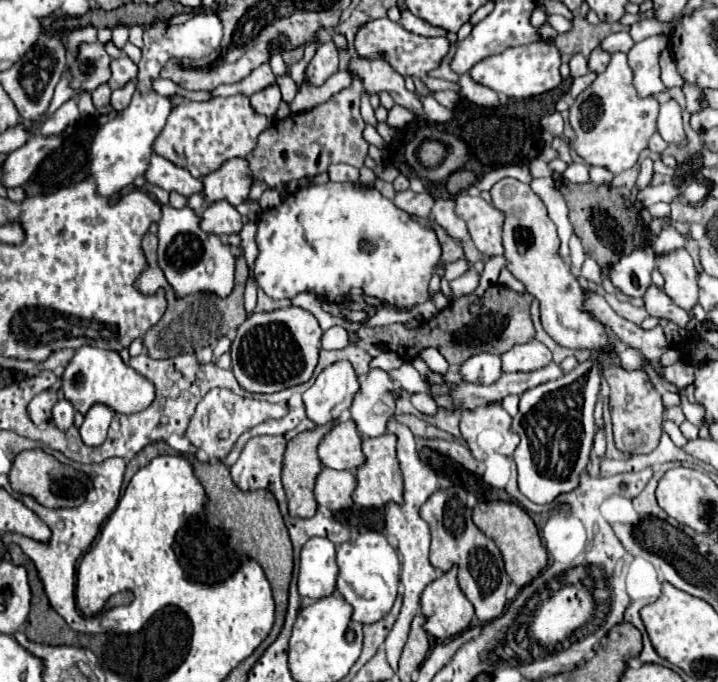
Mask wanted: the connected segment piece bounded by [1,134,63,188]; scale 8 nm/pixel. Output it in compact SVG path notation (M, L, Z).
M41 134L31 136L19 150L7 154L7 160L1 166L1 184L5 188L17 188L23 186L29 176L35 172L39 162L57 146L61 146L63 138L53 136L53 138L43 138Z

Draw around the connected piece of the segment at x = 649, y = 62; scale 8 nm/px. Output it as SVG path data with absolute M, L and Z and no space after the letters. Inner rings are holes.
M651 36L637 42L629 52L629 64L633 64L633 84L641 98L653 96L657 92L667 92L667 86L659 78L659 54L667 48L667 38Z

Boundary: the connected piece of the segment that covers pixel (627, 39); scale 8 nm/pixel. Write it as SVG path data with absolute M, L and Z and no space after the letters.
M617 32L617 34L609 34L607 38L603 38L599 48L607 54L613 54L613 52L627 52L627 48L631 48L631 44L633 44L633 40L627 32Z

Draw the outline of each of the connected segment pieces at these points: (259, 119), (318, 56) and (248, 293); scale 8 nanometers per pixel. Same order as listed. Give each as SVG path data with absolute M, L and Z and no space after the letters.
M235 94L229 98L211 98L207 102L185 102L171 110L165 128L161 130L161 134L157 136L157 140L153 144L153 152L163 156L165 160L173 162L175 166L185 168L193 178L203 178L203 176L219 170L231 158L245 158L255 148L255 140L257 140L259 132L267 130L271 124L273 122L267 116L261 116L251 108L249 96L245 96L245 94Z
M325 42L317 48L313 60L309 62L307 78L311 84L321 86L335 72L337 72L337 46L335 42Z
M248 277L247 288L245 288L245 310L247 314L252 313L257 302L257 283L254 278Z

